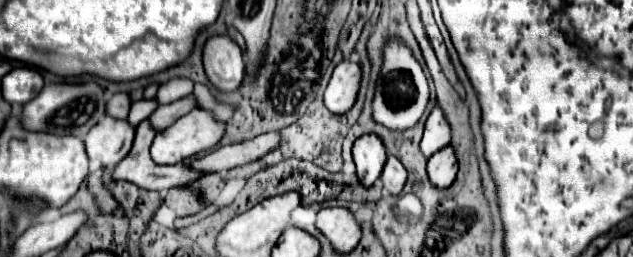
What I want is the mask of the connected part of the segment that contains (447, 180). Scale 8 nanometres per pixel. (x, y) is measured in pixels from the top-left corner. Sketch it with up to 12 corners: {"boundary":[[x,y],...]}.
{"boundary":[[452,147],[428,159],[428,179],[446,189],[456,179],[458,163]]}

